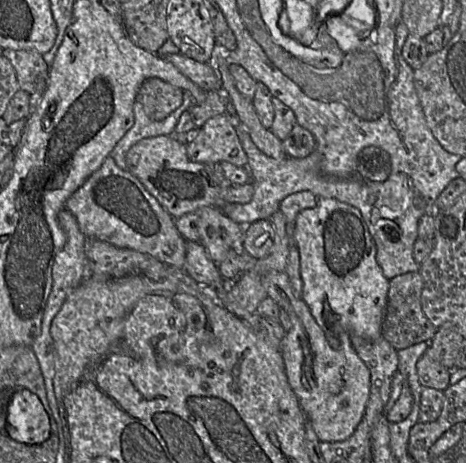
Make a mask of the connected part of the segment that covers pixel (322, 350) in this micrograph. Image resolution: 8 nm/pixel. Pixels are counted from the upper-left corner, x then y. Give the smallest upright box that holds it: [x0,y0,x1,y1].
[261,270,370,442]

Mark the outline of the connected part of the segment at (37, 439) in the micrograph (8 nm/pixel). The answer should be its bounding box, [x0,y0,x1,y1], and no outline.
[6,391,51,445]

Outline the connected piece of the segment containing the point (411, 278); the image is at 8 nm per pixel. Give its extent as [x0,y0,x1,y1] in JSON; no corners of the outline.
[382,271,436,351]

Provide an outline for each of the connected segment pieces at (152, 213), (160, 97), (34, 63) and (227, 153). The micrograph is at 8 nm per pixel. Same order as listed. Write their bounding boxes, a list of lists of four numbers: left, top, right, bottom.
[[65,155,187,271],[136,78,184,120],[2,48,50,93],[186,111,248,168]]

